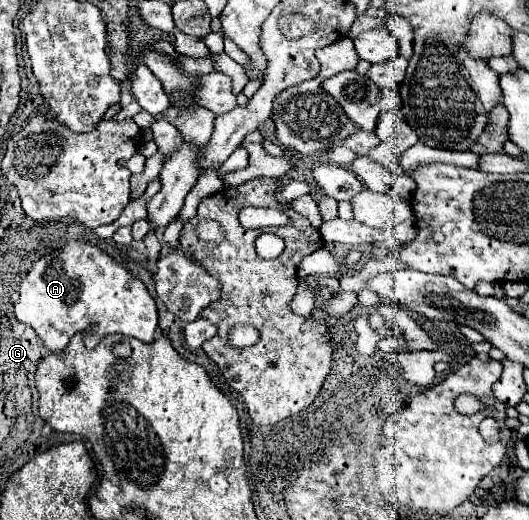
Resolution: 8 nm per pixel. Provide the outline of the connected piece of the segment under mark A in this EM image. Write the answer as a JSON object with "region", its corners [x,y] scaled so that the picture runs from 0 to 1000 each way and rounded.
{"region":[[[136,460],[121,475],[91,483],[57,510],[38,563],[45,579],[38,575],[30,587],[30,610],[68,637],[91,675],[121,675],[136,644],[163,640],[170,625],[185,625],[185,633],[178,644],[163,640],[163,667],[178,667],[204,640],[246,644],[272,660],[291,656],[299,594],[280,552],[181,471]]]}

